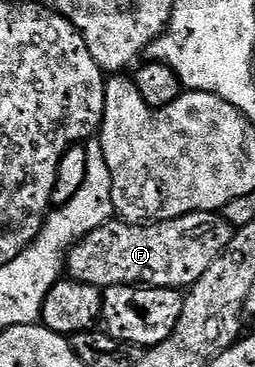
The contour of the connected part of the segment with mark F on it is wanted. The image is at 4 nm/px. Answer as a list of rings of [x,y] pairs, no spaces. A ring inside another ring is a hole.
[[[216,210],[207,212],[191,212],[182,218],[172,218],[166,222],[147,222],[138,224],[124,220],[110,220],[104,222],[99,228],[83,240],[79,240],[69,249],[67,259],[67,274],[75,282],[91,284],[92,286],[165,286],[169,290],[184,291],[191,288],[215,264],[215,260],[231,244],[235,233],[234,223],[225,219],[224,213]]]

